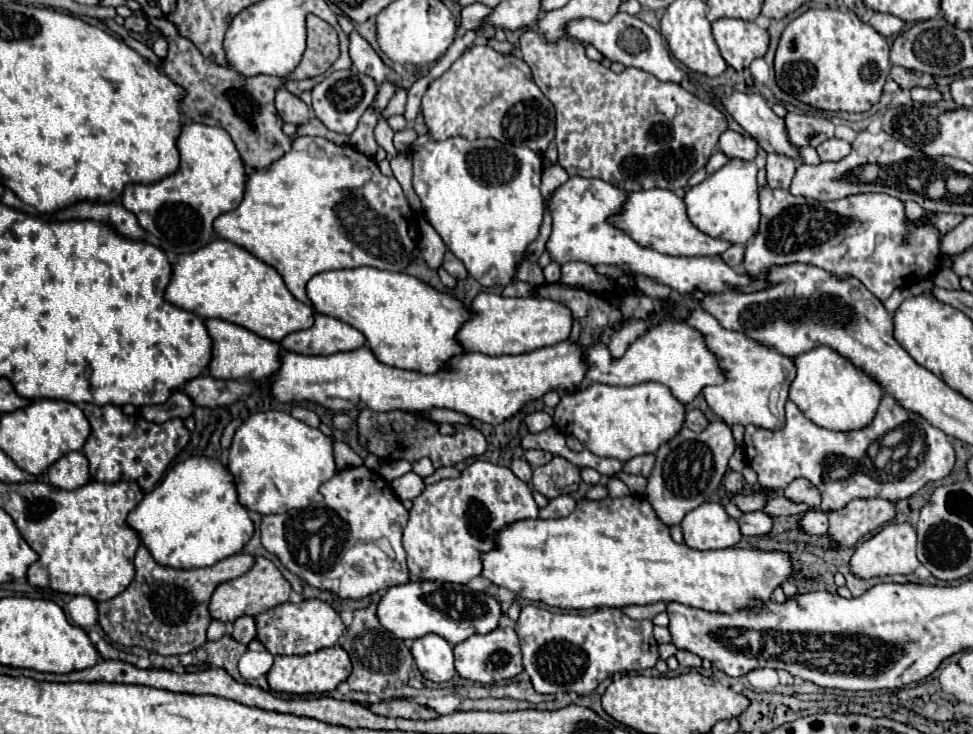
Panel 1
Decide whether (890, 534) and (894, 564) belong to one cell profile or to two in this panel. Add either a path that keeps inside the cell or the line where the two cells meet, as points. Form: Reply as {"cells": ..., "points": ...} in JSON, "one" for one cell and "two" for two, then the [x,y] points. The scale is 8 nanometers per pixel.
{"cells":"one","points":[[891,549]]}

